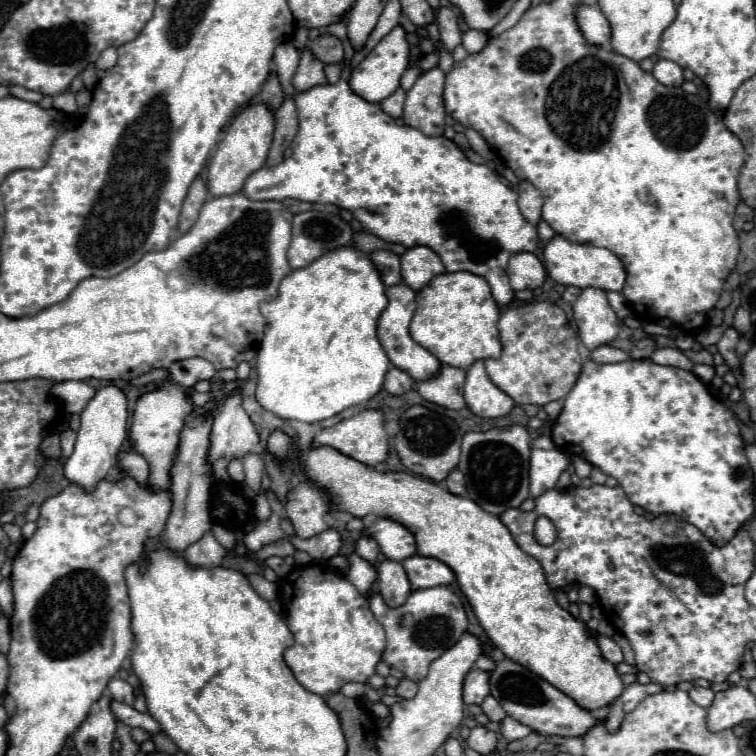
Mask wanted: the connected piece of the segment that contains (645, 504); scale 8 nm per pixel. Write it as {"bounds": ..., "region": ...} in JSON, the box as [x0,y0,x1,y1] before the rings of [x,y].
{"bounds":[552,358,754,544],"region":[[[632,358],[626,362],[616,362],[616,364],[598,364],[594,360],[586,360],[578,382],[574,384],[572,392],[566,396],[566,410],[562,406],[562,412],[552,426],[552,442],[556,444],[558,450],[562,450],[566,454],[582,456],[592,466],[598,466],[606,476],[616,478],[632,504],[642,506],[644,510],[652,512],[654,516],[660,516],[660,514],[682,516],[686,522],[692,522],[696,528],[700,528],[706,534],[706,538],[712,540],[714,544],[726,544],[744,526],[744,522],[750,520],[754,514],[754,498],[752,498],[754,478],[752,478],[752,468],[750,468],[746,454],[744,454],[744,442],[740,436],[738,422],[736,422],[734,414],[722,402],[712,398],[712,394],[698,380],[698,376],[694,376],[688,370],[672,368],[672,366],[660,366],[660,364],[654,364],[652,360],[632,360]]]}

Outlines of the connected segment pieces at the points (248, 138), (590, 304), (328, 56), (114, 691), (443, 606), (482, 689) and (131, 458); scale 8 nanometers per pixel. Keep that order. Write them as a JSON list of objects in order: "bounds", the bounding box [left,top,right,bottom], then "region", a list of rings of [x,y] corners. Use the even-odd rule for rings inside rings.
[{"bounds":[208,104,274,196],"region":[[[264,104],[246,106],[240,114],[236,114],[236,118],[224,130],[224,136],[218,142],[208,164],[208,190],[212,192],[212,196],[228,196],[242,190],[246,178],[266,164],[272,134],[274,114]]]},{"bounds":[572,288,620,350],"region":[[[584,288],[574,302],[572,311],[580,340],[588,350],[604,346],[618,336],[620,320],[610,308],[604,290]]]},{"bounds":[308,34,344,64],"region":[[[320,34],[318,38],[314,38],[308,48],[316,54],[316,58],[324,64],[332,64],[344,58],[344,50],[342,50],[342,42],[332,36],[332,34]]]},{"bounds":[108,678,134,704],"region":[[[112,678],[108,682],[108,694],[112,694],[114,700],[124,702],[124,704],[132,704],[134,702],[134,688],[122,678]]]},{"bounds":[370,586,468,682],"region":[[[446,586],[416,590],[400,608],[388,608],[382,596],[376,594],[370,598],[370,610],[374,612],[376,620],[384,626],[388,638],[388,646],[382,654],[382,660],[402,670],[406,678],[414,682],[422,680],[428,674],[428,666],[460,640],[468,624],[460,598]]]},{"bounds":[464,668,490,704],"region":[[[472,668],[464,678],[464,702],[466,704],[482,704],[482,700],[488,694],[490,694],[488,672]]]},{"bounds":[118,452,150,488],"region":[[[136,452],[120,454],[120,456],[118,456],[118,466],[120,466],[128,476],[132,476],[142,488],[148,486],[150,466],[148,466],[148,462],[146,462],[140,454],[136,454]]]}]

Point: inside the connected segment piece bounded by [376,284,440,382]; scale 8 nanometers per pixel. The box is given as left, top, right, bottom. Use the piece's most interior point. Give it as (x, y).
(392, 327)

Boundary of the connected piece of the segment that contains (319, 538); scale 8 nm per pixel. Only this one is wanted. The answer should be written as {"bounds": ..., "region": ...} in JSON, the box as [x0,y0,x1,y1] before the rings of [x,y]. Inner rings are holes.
{"bounds":[290,530,342,562],"region":[[[326,530],[322,534],[316,534],[314,538],[308,538],[308,540],[292,536],[290,542],[294,544],[294,548],[308,552],[314,562],[330,560],[332,556],[336,556],[340,552],[340,546],[342,546],[340,534],[336,530]]]}

